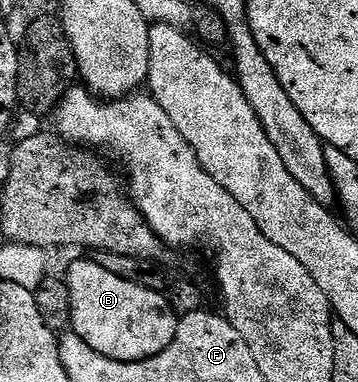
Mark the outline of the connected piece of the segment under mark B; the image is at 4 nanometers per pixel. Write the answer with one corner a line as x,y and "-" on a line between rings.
97,259
76,261
70,268
70,276
65,277
65,282
70,288
72,298
70,315
72,331
80,338
84,338
84,342
88,342
92,350
113,360
131,364
137,360
159,356
174,340
179,317
170,309
170,301
163,293
153,292
136,282
112,274

